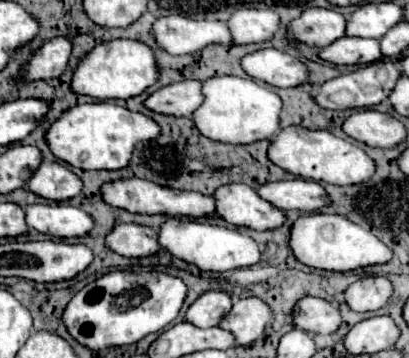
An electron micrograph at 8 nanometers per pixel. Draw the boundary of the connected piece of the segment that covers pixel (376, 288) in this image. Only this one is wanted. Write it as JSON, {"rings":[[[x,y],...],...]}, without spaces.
{"rings":[[[363,277],[345,289],[345,303],[353,311],[377,311],[393,293],[389,279],[385,277]]]}

